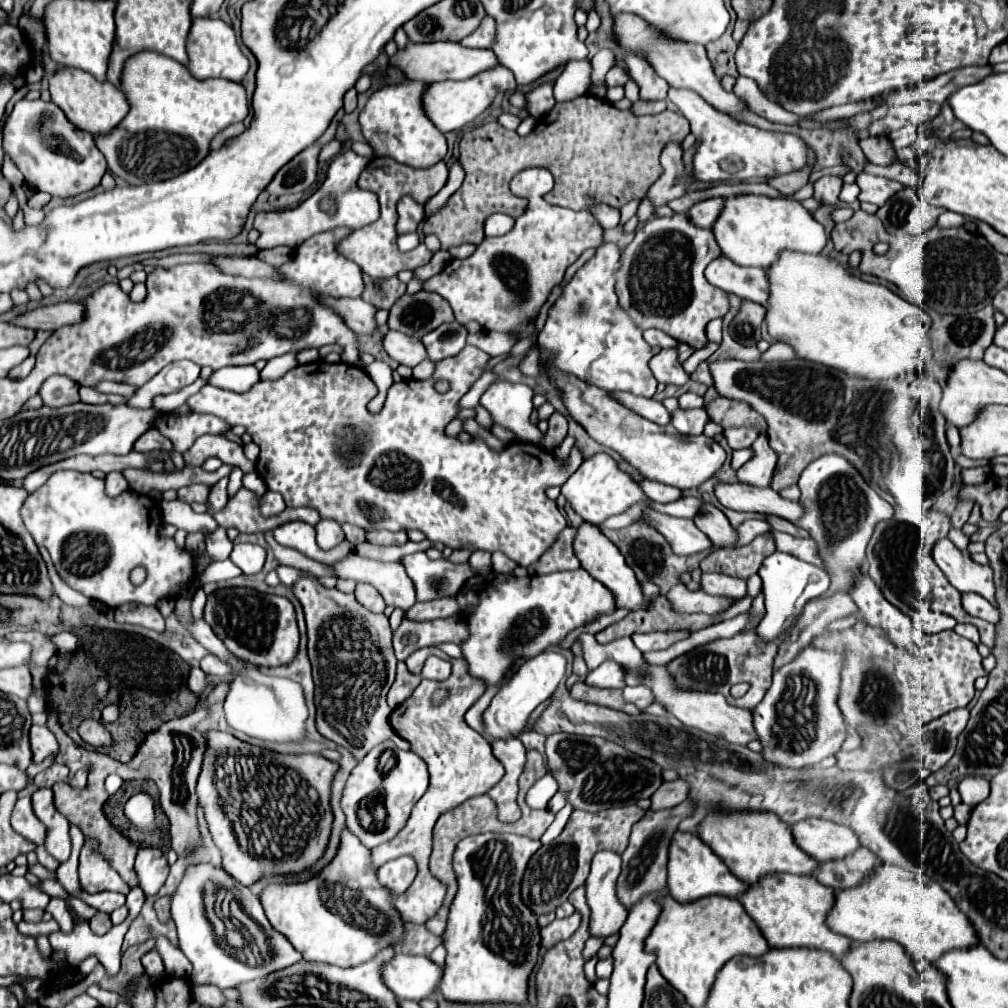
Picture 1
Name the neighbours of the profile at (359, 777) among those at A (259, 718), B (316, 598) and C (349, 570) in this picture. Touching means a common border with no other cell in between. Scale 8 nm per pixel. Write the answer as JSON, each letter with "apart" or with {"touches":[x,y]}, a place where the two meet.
{"A":"apart","B":{"touches":[373,747]},"C":"apart"}

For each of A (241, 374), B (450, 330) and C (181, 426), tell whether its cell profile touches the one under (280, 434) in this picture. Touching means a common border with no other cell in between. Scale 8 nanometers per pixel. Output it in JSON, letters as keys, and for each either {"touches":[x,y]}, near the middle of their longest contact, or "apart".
{"A":{"touches":[229,389]},"B":{"touches":[451,355]},"C":{"touches":[214,415]}}

